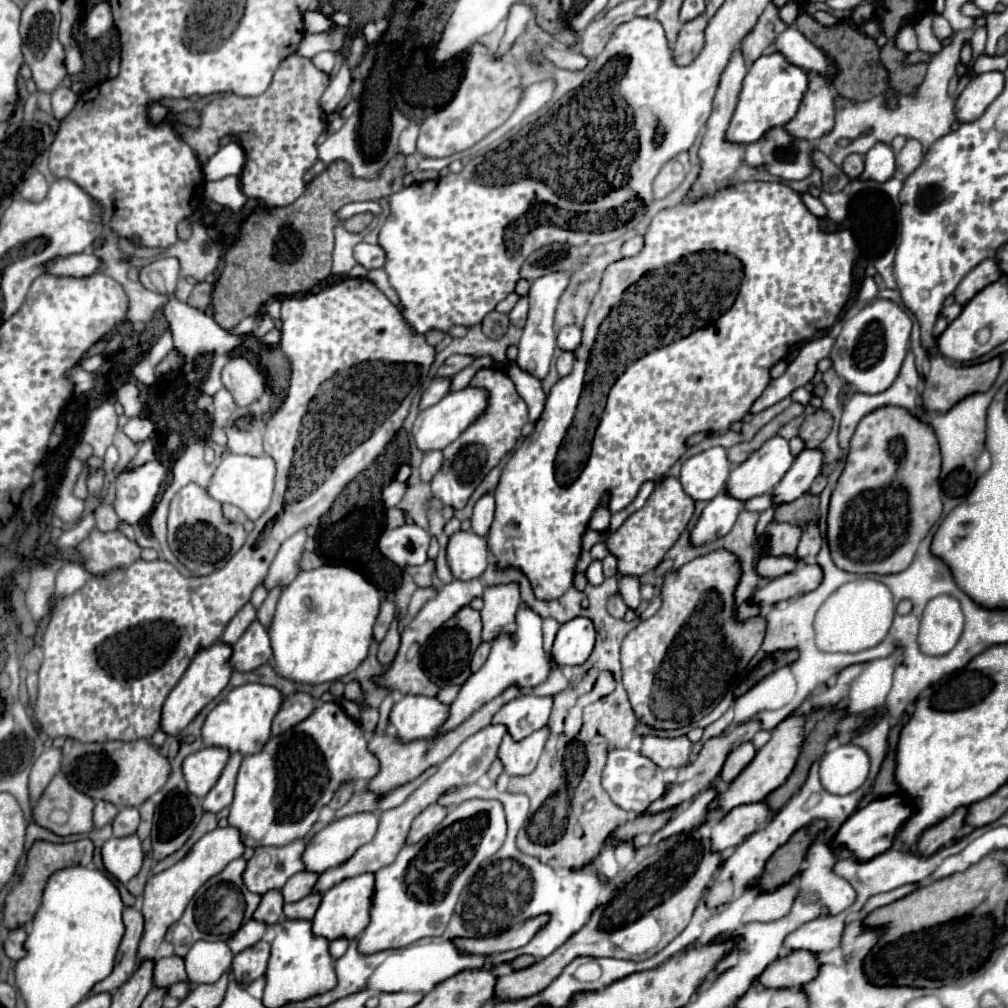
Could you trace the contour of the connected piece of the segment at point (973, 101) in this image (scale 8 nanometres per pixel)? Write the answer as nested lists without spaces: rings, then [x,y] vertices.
[[[1003,72],[977,74],[957,98],[959,122],[973,122],[975,118],[979,118],[987,110],[987,106],[997,98],[997,94],[1001,94],[1003,88],[1005,88]]]

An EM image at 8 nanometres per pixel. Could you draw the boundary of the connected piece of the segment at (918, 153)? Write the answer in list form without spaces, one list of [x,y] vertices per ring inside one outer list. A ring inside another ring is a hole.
[[[909,138],[903,150],[897,154],[897,168],[903,176],[909,176],[921,164],[921,160],[923,160],[923,150],[919,140]]]

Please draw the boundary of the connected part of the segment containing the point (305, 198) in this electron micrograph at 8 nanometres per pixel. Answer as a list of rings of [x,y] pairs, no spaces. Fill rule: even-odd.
[[[397,152],[393,156],[393,162],[389,162],[389,166],[385,166],[381,170],[381,174],[377,174],[377,178],[357,178],[351,174],[349,164],[339,160],[327,166],[325,172],[321,172],[319,176],[313,178],[313,182],[309,184],[309,188],[289,206],[285,208],[255,208],[249,218],[243,222],[241,226],[241,234],[237,238],[237,242],[227,250],[225,254],[225,266],[219,272],[217,284],[213,288],[213,308],[215,308],[215,322],[223,328],[235,328],[243,318],[251,316],[261,304],[265,304],[265,300],[269,300],[271,296],[291,296],[297,292],[309,292],[311,288],[315,288],[317,284],[321,284],[329,274],[331,274],[331,252],[333,252],[333,228],[343,224],[347,230],[351,232],[361,232],[369,226],[369,222],[373,220],[373,212],[363,212],[363,214],[355,214],[353,218],[341,222],[335,218],[335,212],[355,200],[379,200],[381,196],[389,196],[391,192],[397,192],[403,186],[403,176],[405,176],[405,154]]]

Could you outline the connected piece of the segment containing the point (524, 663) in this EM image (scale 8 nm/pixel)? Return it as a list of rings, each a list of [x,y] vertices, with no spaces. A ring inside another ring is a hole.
[[[519,604],[515,622],[517,622],[515,636],[499,634],[491,642],[491,652],[489,652],[487,662],[481,666],[481,670],[471,674],[471,678],[463,684],[459,696],[451,704],[451,714],[449,714],[447,722],[441,726],[439,732],[457,728],[477,708],[481,708],[489,700],[497,698],[503,690],[507,690],[513,684],[523,688],[523,686],[537,686],[537,684],[547,680],[547,676],[549,676],[549,662],[547,662],[547,656],[545,656],[545,650],[543,650],[543,638],[541,638],[541,622],[543,622],[543,618],[531,606]]]

